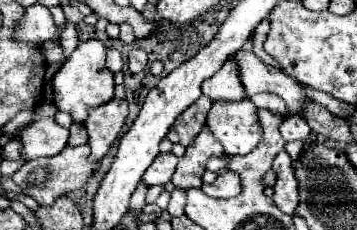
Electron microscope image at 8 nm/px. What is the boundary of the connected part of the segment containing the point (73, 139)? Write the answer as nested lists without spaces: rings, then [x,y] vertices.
[[[73,122],[73,126],[69,128],[71,136],[69,136],[69,146],[81,146],[87,144],[87,130],[81,122]]]

